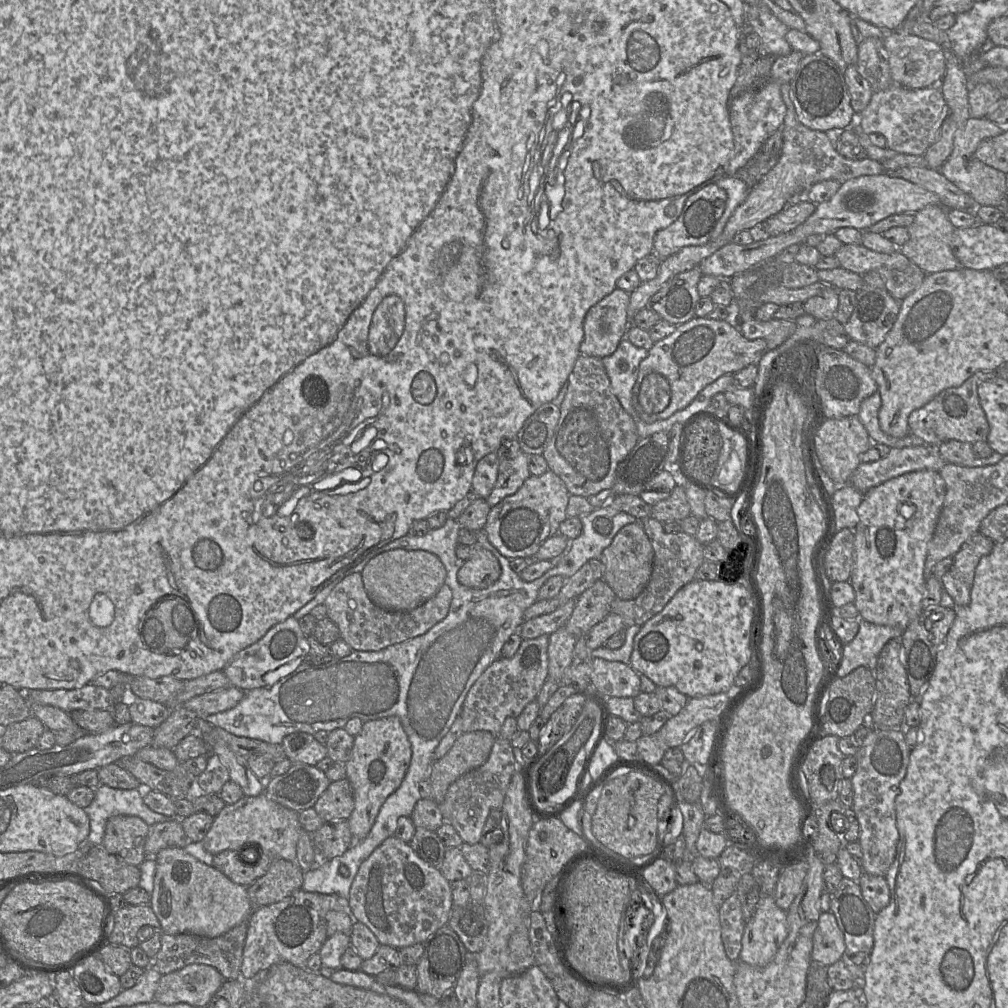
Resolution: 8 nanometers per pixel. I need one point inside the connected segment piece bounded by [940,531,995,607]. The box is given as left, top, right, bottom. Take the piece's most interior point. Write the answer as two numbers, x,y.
958,581

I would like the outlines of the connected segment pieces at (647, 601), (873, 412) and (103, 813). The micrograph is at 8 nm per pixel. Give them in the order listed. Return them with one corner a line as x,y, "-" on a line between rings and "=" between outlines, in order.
652,517
638,520
641,522
654,550
652,574
645,589
634,599
623,600
616,597
611,605
610,612
622,617
626,627
643,625
663,610
666,604
684,585
695,579
698,567
705,561
703,544
695,536
683,531
668,533
662,523
=
876,391
870,397
862,401
860,411
858,413
859,420
864,425
872,442
885,444
890,448
904,448
925,446
927,443
920,437
909,432
902,438
895,438
882,431
879,424
878,412
881,407
882,400
879,391
=
104,784
95,788
94,800
84,810
90,821
87,843
92,846
102,845
106,823
113,816
138,816
150,827
169,819
178,819
152,811
143,801
143,788
115,789

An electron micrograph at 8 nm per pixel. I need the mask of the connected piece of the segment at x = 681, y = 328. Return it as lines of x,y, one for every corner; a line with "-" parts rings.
693,317
678,325
669,336
655,342
648,356
640,362
638,377
632,389
632,404
639,418
646,423
664,420
687,407
707,385
725,374
734,374
750,364
759,363
767,351
764,339
748,340
732,320

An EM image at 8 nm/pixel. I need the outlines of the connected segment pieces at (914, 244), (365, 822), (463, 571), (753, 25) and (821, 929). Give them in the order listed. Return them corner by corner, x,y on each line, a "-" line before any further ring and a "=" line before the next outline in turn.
929,205
918,211
908,230
909,240
898,249
926,274
963,267
952,252
952,237
955,227
947,217
947,210
941,205
=
397,716
365,721
360,733
354,736
352,752
346,762
346,779
354,797
354,809
348,819
353,843
362,841
369,834
381,806
401,785
411,755
410,741
=
478,543
470,547
472,554
459,569
458,581
469,588
485,589
499,579
501,566
490,551
=
766,4
746,5
745,24
758,34
767,55
778,57
792,52
793,49
786,40
789,28
771,12
=
831,911
822,912
813,934
812,960
830,966
840,960
845,952
844,935
835,915

